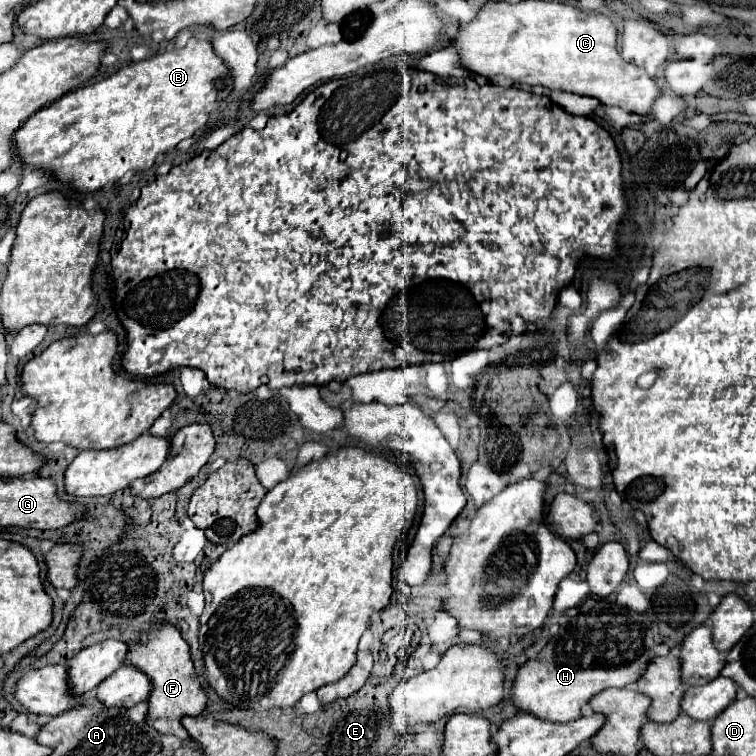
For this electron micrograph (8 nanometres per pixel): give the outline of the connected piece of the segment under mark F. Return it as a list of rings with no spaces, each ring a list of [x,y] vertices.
[[[156,621],[152,629],[134,645],[130,645],[126,653],[126,665],[146,673],[152,683],[146,723],[152,725],[158,733],[176,735],[180,739],[188,739],[186,729],[182,727],[182,717],[198,717],[206,707],[206,693],[200,687],[200,681],[194,673],[194,665],[190,659],[188,643],[182,639],[180,631],[168,621]]]

